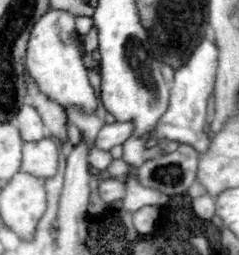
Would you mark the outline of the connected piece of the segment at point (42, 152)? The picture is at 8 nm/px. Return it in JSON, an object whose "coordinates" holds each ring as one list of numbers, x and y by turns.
{"coordinates":[[54,139,26,141,22,147,22,171,48,179,58,167,58,145]]}

